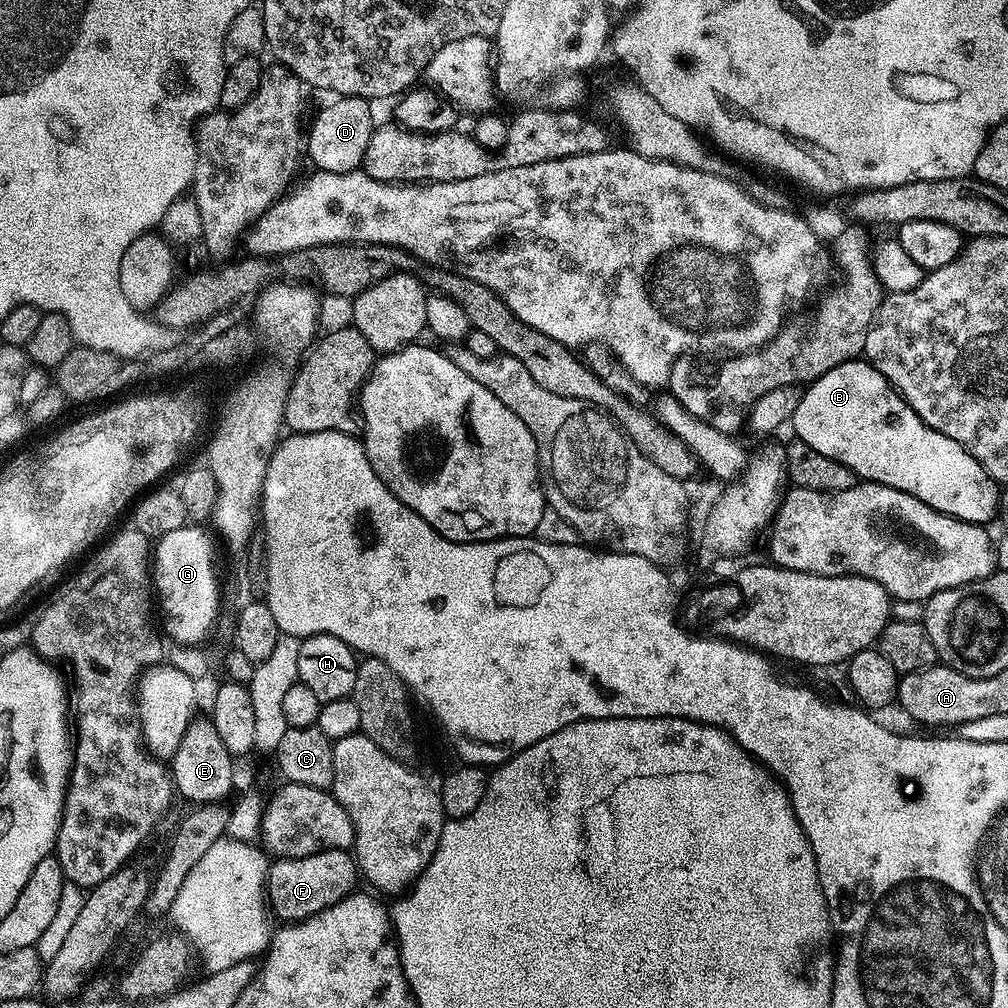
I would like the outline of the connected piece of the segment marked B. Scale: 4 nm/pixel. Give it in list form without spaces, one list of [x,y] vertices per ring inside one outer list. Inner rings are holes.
[[[857,358],[850,362],[842,362],[842,366],[834,366],[834,370],[822,374],[822,378],[818,378],[812,384],[807,385],[807,387],[803,389],[800,401],[798,402],[798,410],[794,410],[794,414],[792,415],[790,428],[796,431],[796,433],[794,433],[795,439],[806,442],[806,446],[814,446],[814,450],[818,450],[818,454],[826,454],[826,458],[834,458],[838,462],[842,462],[842,466],[846,466],[850,469],[861,481],[869,484],[890,486],[894,490],[902,490],[914,498],[926,502],[926,506],[930,506],[942,514],[953,516],[959,520],[965,520],[971,524],[988,526],[991,525],[991,520],[995,521],[997,519],[1000,511],[1000,494],[1002,491],[998,481],[996,481],[961,444],[954,442],[954,438],[946,438],[946,434],[942,434],[938,430],[926,426],[926,422],[922,422],[922,418],[918,418],[918,414],[914,414],[912,407],[906,403],[904,397],[892,387],[889,380],[887,380],[876,367],[869,364],[868,361],[863,358]]]

